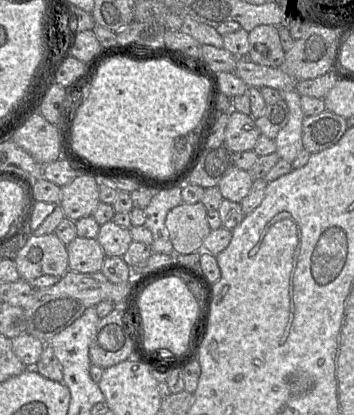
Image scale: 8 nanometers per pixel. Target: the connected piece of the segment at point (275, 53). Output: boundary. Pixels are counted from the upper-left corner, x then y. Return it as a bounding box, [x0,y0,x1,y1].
[247,25,285,68]

